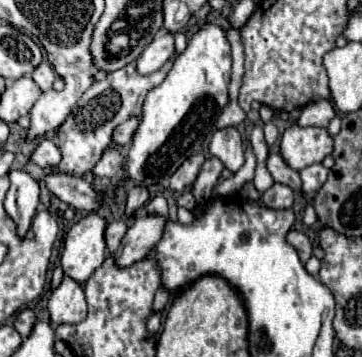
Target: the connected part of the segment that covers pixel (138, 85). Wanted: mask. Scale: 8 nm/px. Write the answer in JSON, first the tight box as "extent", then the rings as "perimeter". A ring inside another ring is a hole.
{"extent":[53,63,171,175],"perimeter":[[[131,63],[115,73],[109,73],[105,79],[93,83],[91,89],[79,99],[79,103],[75,105],[67,121],[53,135],[53,143],[59,147],[63,155],[57,169],[63,173],[75,173],[75,175],[89,173],[99,161],[99,157],[103,155],[103,151],[111,147],[111,133],[115,125],[131,117],[141,117],[141,105],[145,95],[165,79],[169,69],[171,67],[161,67],[159,71],[143,77],[137,73],[135,63]]]}

